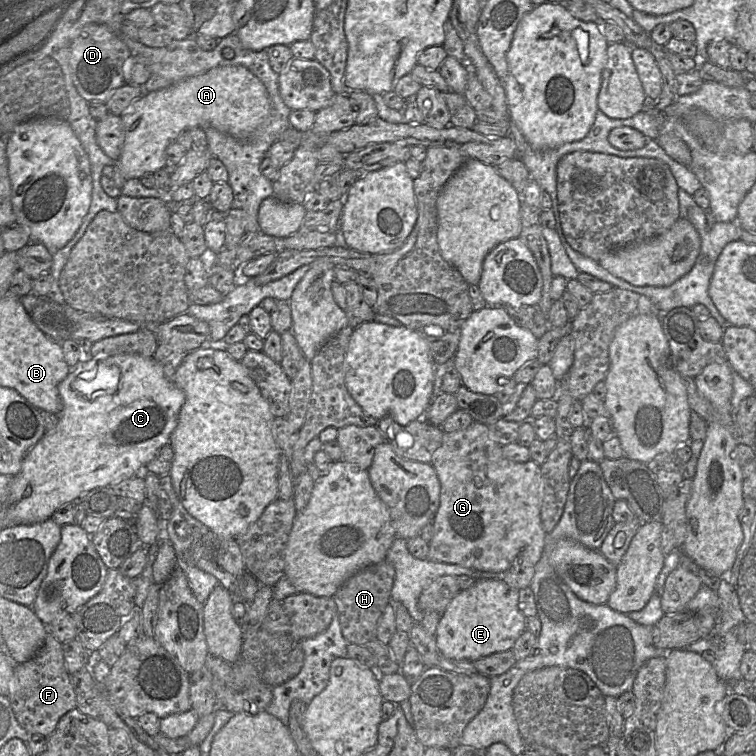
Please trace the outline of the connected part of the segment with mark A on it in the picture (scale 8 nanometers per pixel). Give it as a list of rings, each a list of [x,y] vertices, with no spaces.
[[[220,66],[186,78],[160,90],[147,92],[120,115],[124,143],[115,161],[113,180],[121,189],[126,180],[140,179],[165,166],[166,147],[182,131],[213,127],[239,140],[248,139],[270,112],[264,84],[243,66]]]

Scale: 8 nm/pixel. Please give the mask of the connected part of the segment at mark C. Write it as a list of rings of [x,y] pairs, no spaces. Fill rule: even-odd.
[[[118,354],[105,360],[96,360],[90,355],[85,355],[71,367],[65,379],[58,384],[58,391],[63,403],[62,411],[57,414],[58,424],[53,431],[46,432],[27,452],[21,470],[13,476],[5,505],[5,526],[45,521],[50,519],[59,507],[76,501],[82,494],[135,476],[155,458],[161,447],[169,444],[170,436],[178,423],[179,412],[185,402],[184,392],[165,377],[161,365],[153,358],[138,354]],[[110,366],[120,369],[119,384],[114,392],[86,399],[73,390],[72,384],[80,374],[92,368]]]

